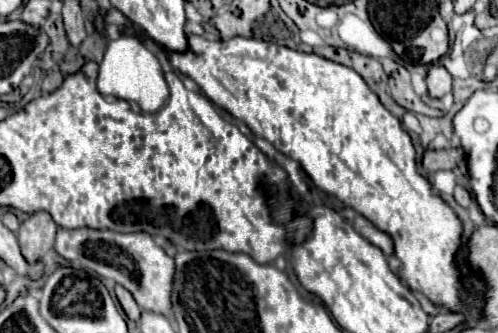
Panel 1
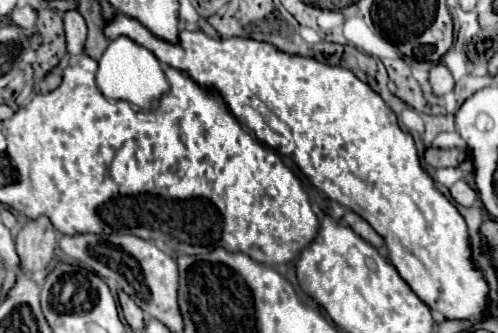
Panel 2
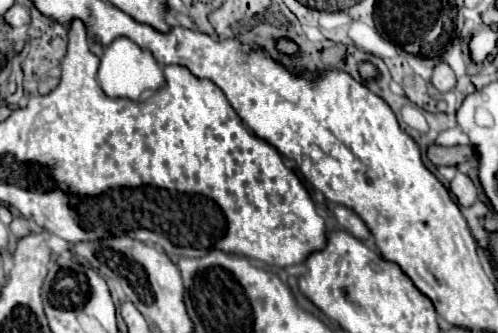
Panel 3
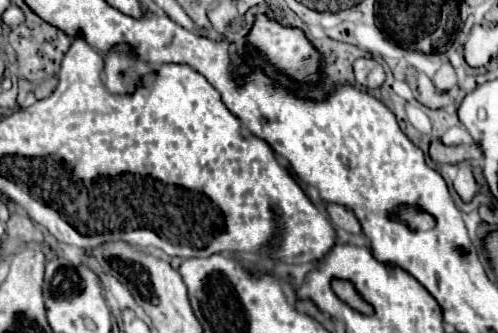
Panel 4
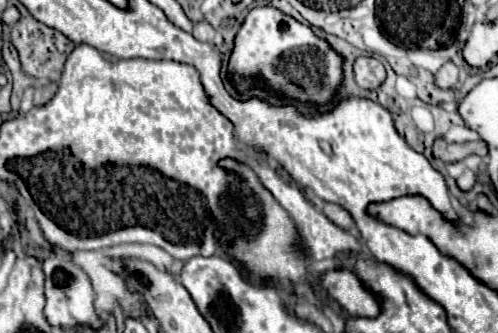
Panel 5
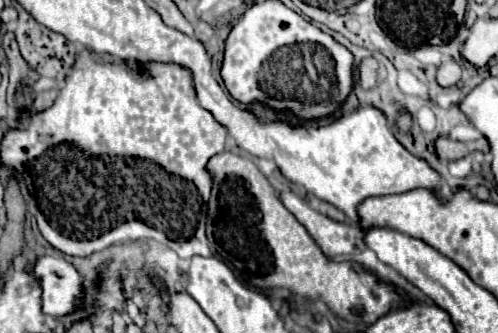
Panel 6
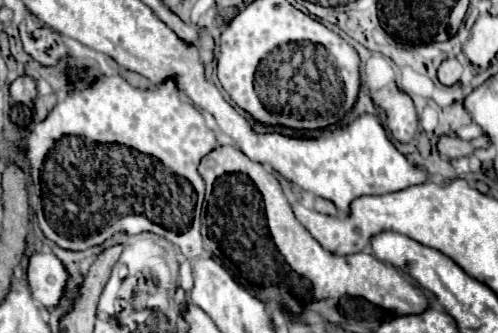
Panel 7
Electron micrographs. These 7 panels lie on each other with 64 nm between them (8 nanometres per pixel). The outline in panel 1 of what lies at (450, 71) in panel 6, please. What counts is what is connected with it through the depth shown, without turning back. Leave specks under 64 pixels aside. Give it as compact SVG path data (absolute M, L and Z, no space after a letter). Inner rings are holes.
M432 64L426 84L428 84L428 92L432 98L442 98L444 94L452 90L452 76L442 64Z

